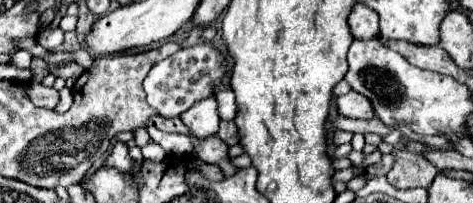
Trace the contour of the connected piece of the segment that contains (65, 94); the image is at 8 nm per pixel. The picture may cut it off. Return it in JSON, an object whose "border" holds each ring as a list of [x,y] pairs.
{"border":[[[64,87],[59,91],[60,100],[58,105],[55,107],[54,111],[63,114],[71,107],[73,103],[73,90]]]}

